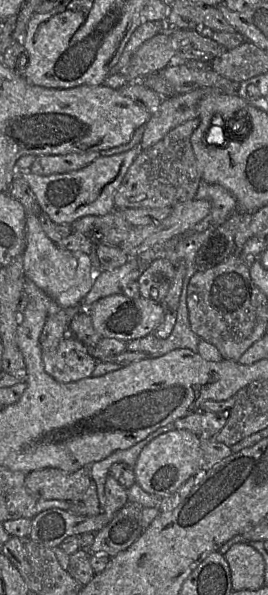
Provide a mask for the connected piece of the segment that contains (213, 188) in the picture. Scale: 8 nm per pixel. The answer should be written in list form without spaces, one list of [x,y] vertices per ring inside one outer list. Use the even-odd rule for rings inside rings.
[[[201,180],[194,199],[206,199],[211,202],[210,213],[190,229],[190,232],[203,232],[224,223],[236,210],[234,196],[224,187]]]

